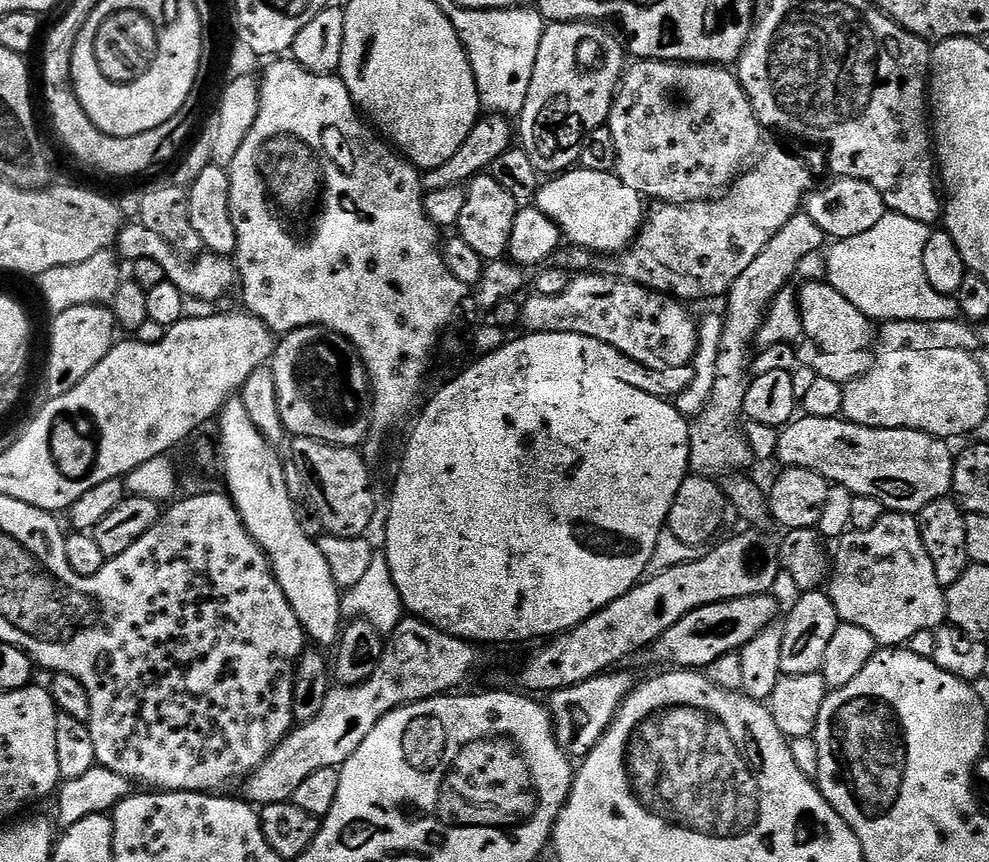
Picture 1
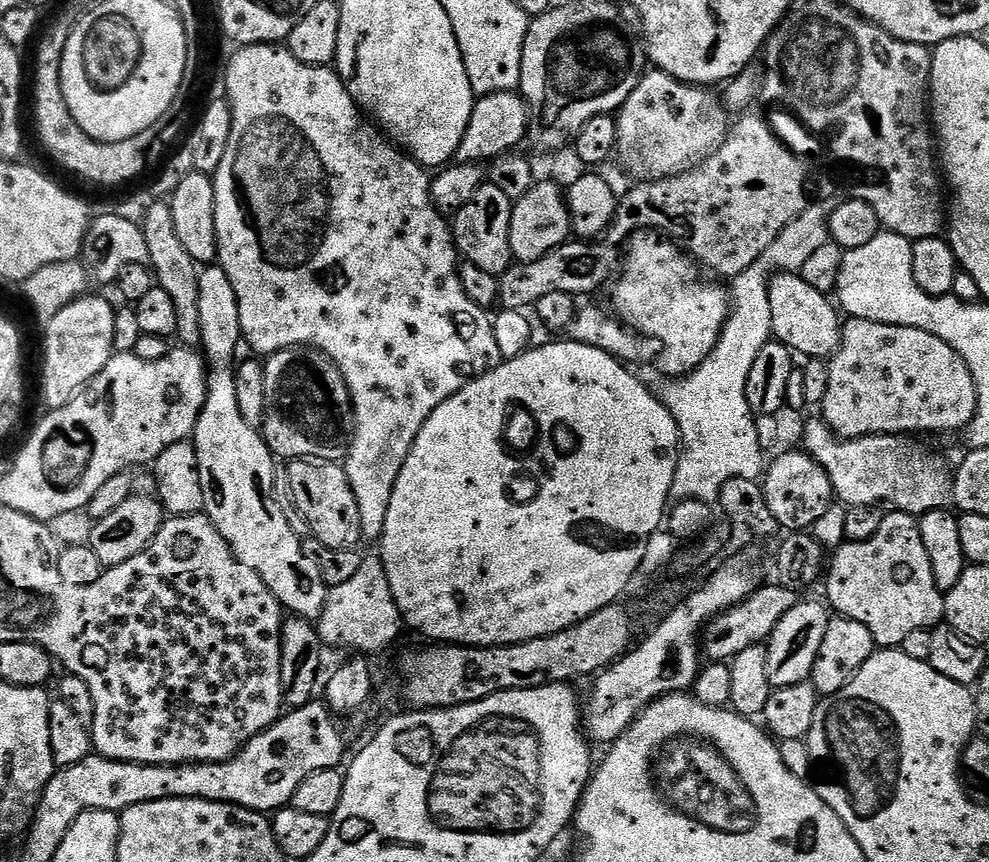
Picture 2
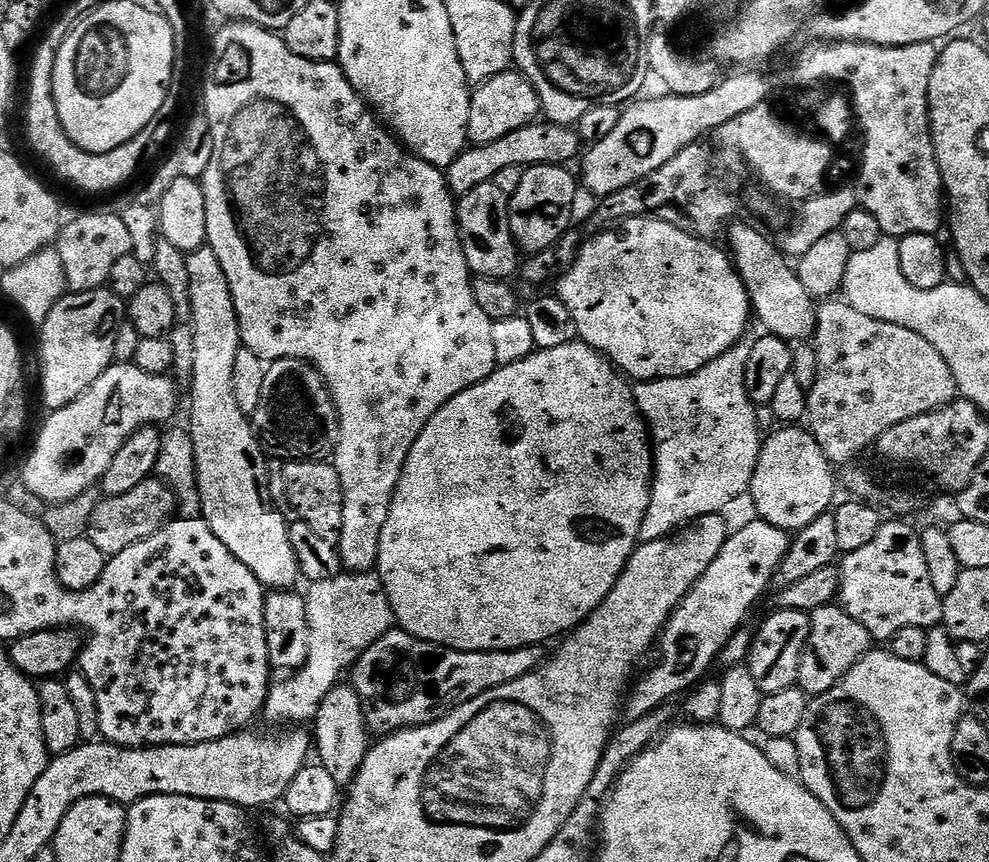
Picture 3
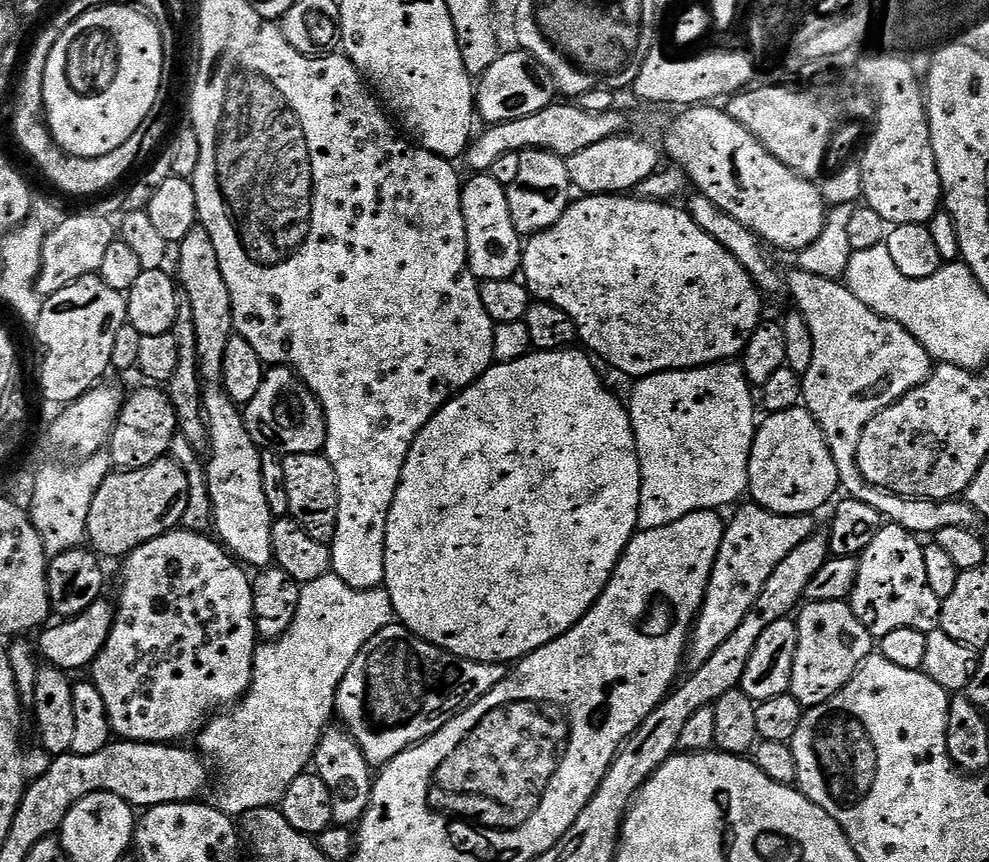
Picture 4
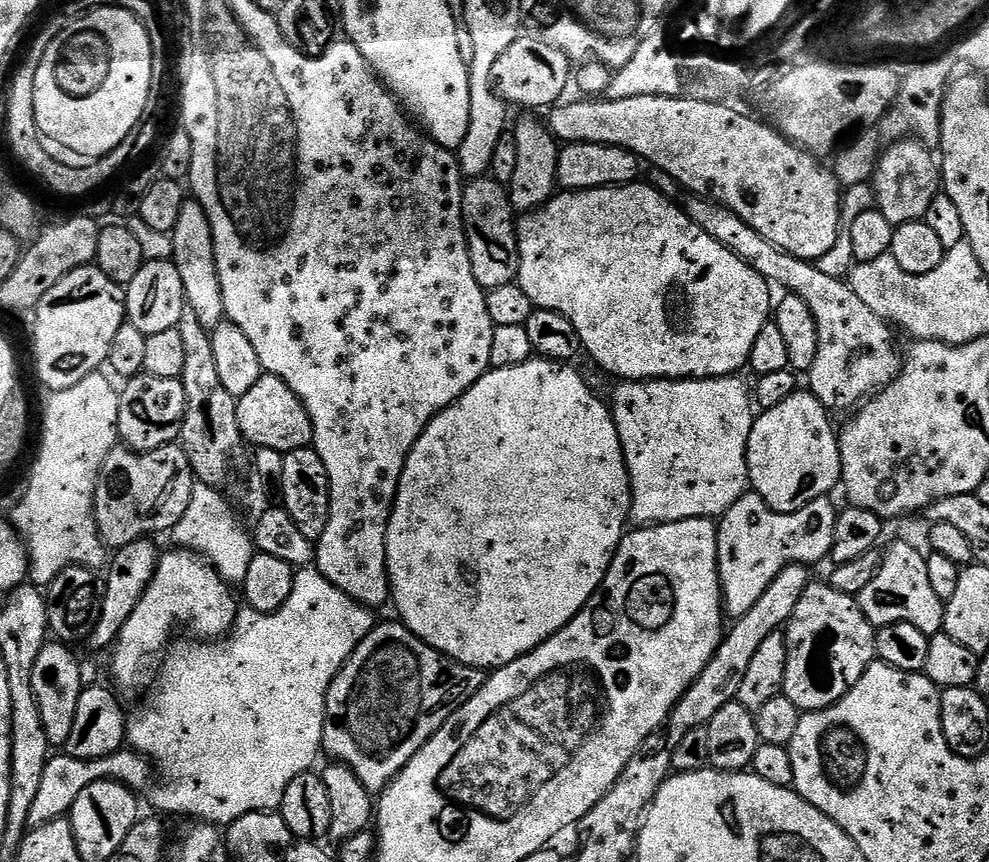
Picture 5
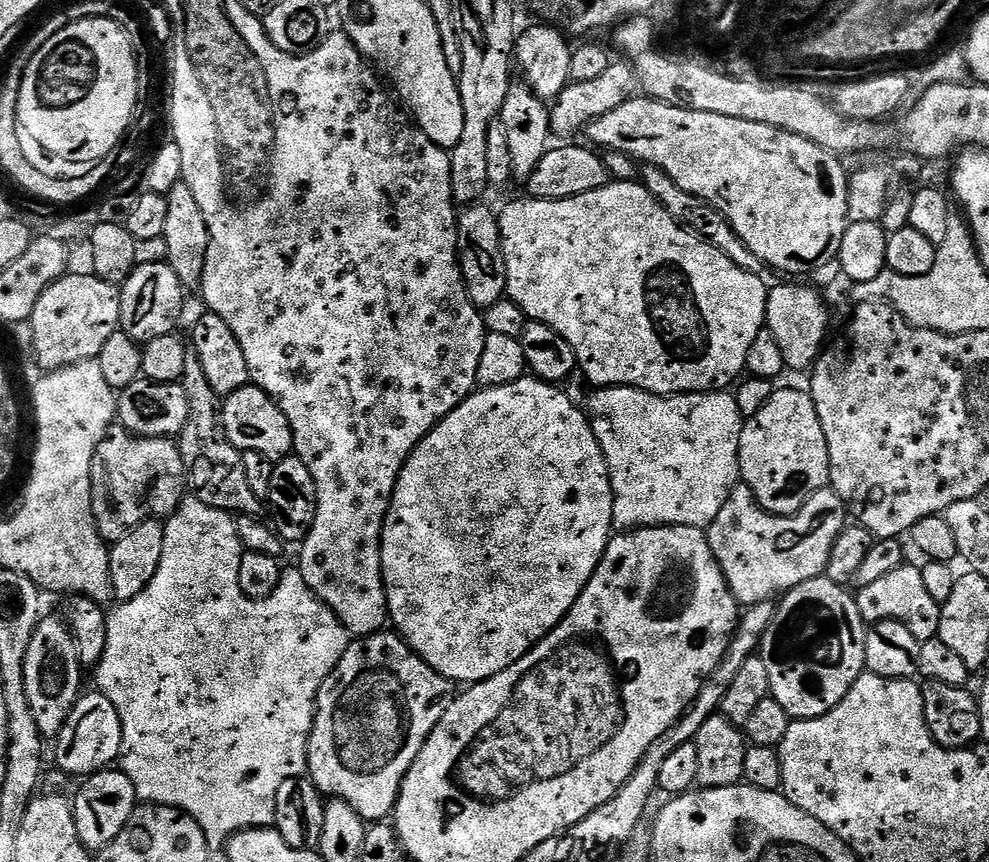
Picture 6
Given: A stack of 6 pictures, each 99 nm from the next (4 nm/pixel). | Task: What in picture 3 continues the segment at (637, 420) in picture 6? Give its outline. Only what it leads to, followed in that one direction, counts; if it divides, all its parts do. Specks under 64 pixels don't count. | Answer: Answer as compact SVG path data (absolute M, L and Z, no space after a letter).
M741 342L688 376L661 376L658 380L641 380L635 385L636 404L648 422L654 449L652 493L642 522L641 541L660 540L699 516L723 513L731 500L751 489L762 435L756 425L758 408L748 397L744 381L748 350L749 345Z

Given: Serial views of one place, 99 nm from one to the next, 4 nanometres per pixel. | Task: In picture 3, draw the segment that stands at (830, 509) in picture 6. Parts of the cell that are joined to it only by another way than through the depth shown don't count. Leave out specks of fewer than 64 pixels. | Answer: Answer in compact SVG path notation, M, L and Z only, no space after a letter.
M752 518L752 521L750 521L749 524L742 525L741 528L737 530L737 532L735 529L735 531L729 535L727 542L724 543L722 550L718 554L718 558L714 558L714 562L710 562L710 566L706 570L706 574L702 574L700 581L697 582L695 586L693 586L693 588L688 591L688 597L686 597L686 599L681 602L681 604L676 608L676 611L673 612L667 624L664 625L663 633L658 641L658 652L660 648L660 661L658 661L657 664L649 670L648 676L642 677L643 675L641 675L639 679L635 681L634 687L631 689L630 695L627 697L626 712L627 715L629 712L629 717L631 717L632 720L638 720L643 716L658 710L659 708L665 707L665 705L667 705L669 702L672 702L668 700L674 699L675 696L681 695L680 697L683 697L685 694L691 693L693 689L695 689L697 685L699 685L701 681L707 677L704 675L706 675L707 672L711 670L712 663L714 665L717 663L720 653L724 651L724 647L726 647L726 645L728 645L730 642L730 638L735 634L735 632L741 631L741 629L745 627L744 619L746 619L747 616L751 614L752 607L754 607L755 604L763 598L764 591L766 591L767 588L771 586L772 580L774 584L774 581L777 579L780 570L780 563L783 562L783 560L786 558L786 554L788 553L789 543L789 533L778 527L777 524L771 524L770 522L766 522L765 520L761 520L759 518Z

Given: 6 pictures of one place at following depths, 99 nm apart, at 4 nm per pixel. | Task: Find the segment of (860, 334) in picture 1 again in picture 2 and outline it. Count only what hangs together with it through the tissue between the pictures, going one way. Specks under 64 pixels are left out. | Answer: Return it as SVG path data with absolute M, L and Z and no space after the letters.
M775 273L769 280L768 294L773 337L779 343L797 355L804 355L804 358L823 360L831 357L840 347L842 318L839 309L825 293L810 286L799 273Z

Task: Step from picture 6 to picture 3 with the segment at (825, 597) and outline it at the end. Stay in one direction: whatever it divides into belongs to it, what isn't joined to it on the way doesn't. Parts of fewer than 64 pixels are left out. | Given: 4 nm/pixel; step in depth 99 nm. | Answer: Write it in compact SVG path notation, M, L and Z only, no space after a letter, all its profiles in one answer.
M824 604L810 614L810 638L804 661L800 663L798 686L809 697L819 698L843 680L847 672L873 647L874 641L857 620L850 618L843 607Z

